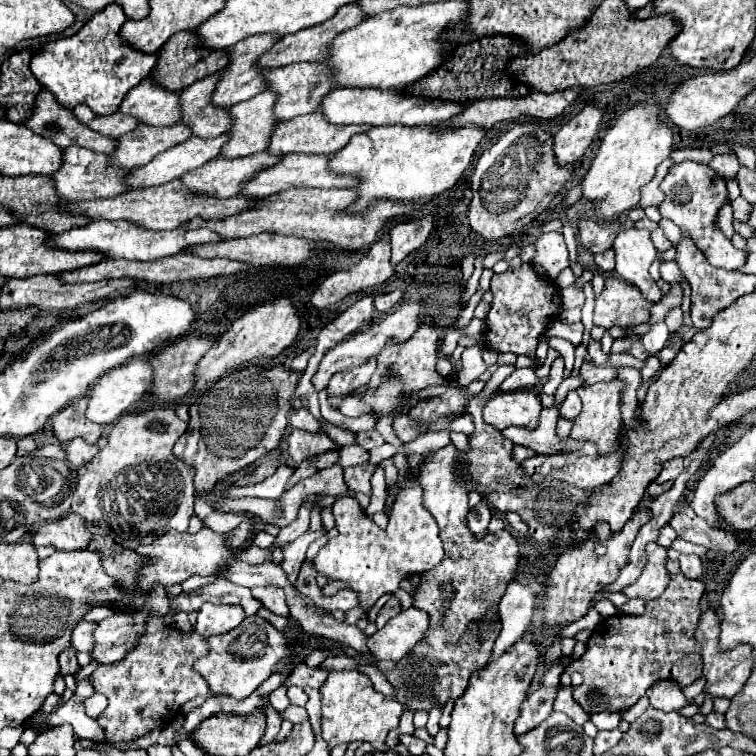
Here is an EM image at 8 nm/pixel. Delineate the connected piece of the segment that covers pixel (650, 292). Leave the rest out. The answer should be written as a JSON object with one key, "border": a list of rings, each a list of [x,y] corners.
{"border":[[[623,229],[613,241],[615,251],[615,271],[627,283],[633,283],[649,301],[661,299],[661,289],[649,275],[649,265],[657,257],[657,249],[651,241],[651,231],[647,229]]]}

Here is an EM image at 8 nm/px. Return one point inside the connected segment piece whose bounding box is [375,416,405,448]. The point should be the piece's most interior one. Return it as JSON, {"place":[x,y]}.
{"place":[383,425]}

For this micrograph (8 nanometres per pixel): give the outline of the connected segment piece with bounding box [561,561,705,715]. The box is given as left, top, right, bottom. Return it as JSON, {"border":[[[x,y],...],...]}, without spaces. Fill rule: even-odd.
{"border":[[[667,561],[667,569],[671,571],[671,581],[667,589],[657,599],[645,603],[643,615],[619,613],[603,619],[593,629],[587,641],[585,655],[565,667],[561,675],[561,685],[571,685],[573,673],[579,673],[583,677],[583,683],[575,687],[573,697],[589,715],[603,711],[621,713],[633,707],[659,679],[675,679],[685,687],[701,677],[695,627],[701,613],[699,601],[703,597],[705,583],[703,579],[687,579],[679,569],[679,561]],[[591,689],[601,689],[605,699],[599,703],[589,703],[587,693]]]}

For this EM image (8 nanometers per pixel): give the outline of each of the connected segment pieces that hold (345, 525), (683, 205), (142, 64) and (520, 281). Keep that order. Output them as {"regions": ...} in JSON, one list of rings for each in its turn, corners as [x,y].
{"regions":[[[[397,453],[393,463],[399,469],[399,485],[395,493],[395,505],[389,515],[389,525],[381,529],[351,495],[337,497],[333,503],[333,517],[339,535],[329,539],[313,559],[319,573],[325,573],[329,581],[343,581],[349,589],[359,593],[361,605],[371,607],[383,593],[399,589],[403,579],[421,575],[443,561],[443,543],[439,539],[437,521],[427,513],[423,505],[423,487],[419,483],[419,471],[407,461],[407,455]]],[[[681,161],[673,165],[665,179],[661,181],[661,191],[665,193],[665,201],[659,205],[661,215],[671,219],[677,227],[681,227],[681,231],[687,231],[693,237],[695,245],[703,251],[707,261],[711,261],[711,265],[737,271],[747,261],[747,253],[735,249],[731,245],[731,239],[727,239],[715,227],[717,211],[721,209],[723,203],[729,201],[729,197],[725,189],[725,179],[717,175],[709,165],[699,165],[693,161]]],[[[109,5],[103,11],[95,13],[83,27],[81,31],[77,31],[73,37],[65,37],[65,39],[55,39],[55,41],[47,41],[43,43],[31,59],[31,73],[35,75],[35,79],[41,83],[43,89],[51,91],[57,99],[59,105],[73,109],[75,105],[87,105],[95,115],[111,115],[117,111],[119,103],[123,101],[125,93],[135,87],[139,81],[143,81],[145,77],[149,77],[151,69],[155,67],[155,55],[143,55],[133,51],[129,45],[125,45],[119,39],[119,29],[121,25],[127,21],[123,9],[119,5]]],[[[523,263],[519,269],[509,267],[505,273],[495,273],[491,279],[491,293],[491,311],[485,319],[485,347],[497,353],[513,351],[515,355],[527,355],[533,359],[537,337],[545,331],[549,321],[563,311],[559,287],[555,285],[555,281],[541,281],[535,275],[533,267]]]]}

